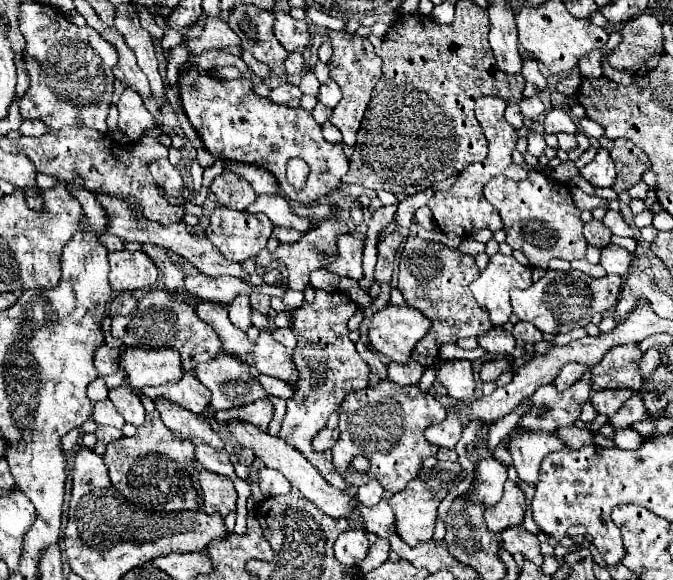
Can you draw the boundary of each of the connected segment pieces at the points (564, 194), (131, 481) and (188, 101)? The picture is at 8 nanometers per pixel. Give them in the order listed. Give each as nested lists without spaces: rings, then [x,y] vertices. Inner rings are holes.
[[[532,170],[524,180],[504,176],[492,178],[484,186],[484,196],[498,210],[504,222],[506,242],[514,250],[522,250],[534,268],[548,270],[548,262],[552,258],[572,262],[586,256],[588,244],[582,234],[584,222],[580,220],[580,210],[574,206],[570,188],[566,184]]]
[[[140,394],[140,400],[146,408],[146,422],[138,428],[136,436],[110,442],[102,456],[114,488],[130,502],[136,502],[136,506],[146,506],[148,510],[196,510],[200,506],[200,496],[190,482],[190,474],[198,468],[194,444],[190,440],[176,438],[164,426],[152,398]]]
[[[190,64],[178,74],[178,88],[182,108],[204,142],[204,148],[220,160],[234,160],[260,166],[272,172],[282,192],[298,202],[312,202],[340,186],[340,178],[348,172],[348,158],[342,144],[330,144],[324,140],[320,124],[304,108],[290,108],[276,104],[270,98],[260,98],[250,80],[220,80],[206,68]],[[298,156],[310,166],[306,186],[296,190],[286,176],[286,162]]]

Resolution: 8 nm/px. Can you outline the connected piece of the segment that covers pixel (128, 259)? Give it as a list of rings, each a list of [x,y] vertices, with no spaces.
[[[112,252],[108,254],[110,262],[110,286],[116,292],[124,290],[142,290],[154,286],[158,278],[156,264],[144,252]]]

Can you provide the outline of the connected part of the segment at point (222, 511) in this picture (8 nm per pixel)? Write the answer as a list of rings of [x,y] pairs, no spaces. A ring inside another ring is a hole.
[[[202,470],[198,474],[198,480],[200,480],[200,488],[202,488],[204,510],[214,510],[220,516],[228,516],[228,514],[236,512],[238,494],[236,494],[230,478]]]

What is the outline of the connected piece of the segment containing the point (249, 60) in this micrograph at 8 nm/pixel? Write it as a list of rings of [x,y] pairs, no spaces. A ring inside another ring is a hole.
[[[242,52],[240,58],[247,64],[253,74],[259,76],[263,80],[266,80],[269,77],[269,67],[266,64],[257,61],[251,52]]]

